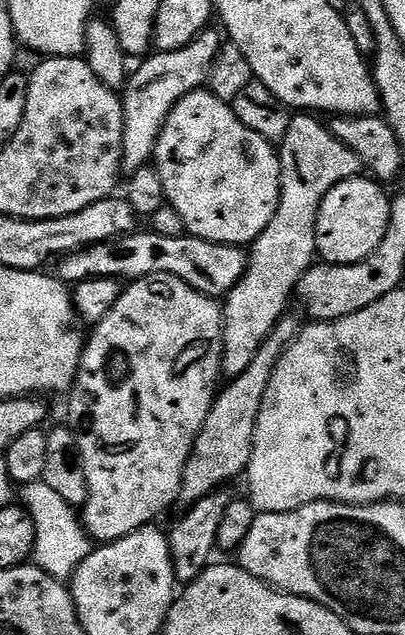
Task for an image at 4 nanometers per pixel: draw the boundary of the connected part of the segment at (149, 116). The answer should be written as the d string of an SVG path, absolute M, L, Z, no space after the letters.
M209 28L200 33L186 48L161 50L145 57L140 67L133 69L124 83L124 127L122 128L122 160L120 169L125 175L138 172L138 168L153 161L158 136L178 100L190 92L201 89L212 76L212 66L220 54L222 34L219 29Z

